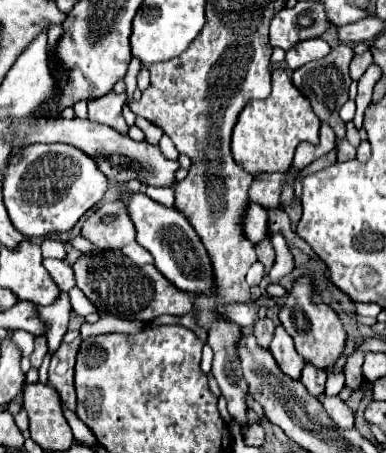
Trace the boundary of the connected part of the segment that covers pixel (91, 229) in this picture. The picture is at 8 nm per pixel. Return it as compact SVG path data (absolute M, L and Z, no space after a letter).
M123 200L99 206L83 224L83 238L97 248L121 248L135 240L135 226Z

